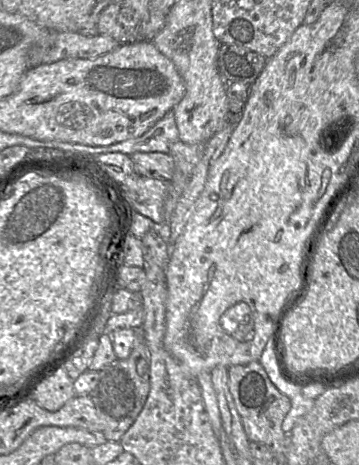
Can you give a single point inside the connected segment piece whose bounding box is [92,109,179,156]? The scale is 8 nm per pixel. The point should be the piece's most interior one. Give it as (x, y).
(159, 138)

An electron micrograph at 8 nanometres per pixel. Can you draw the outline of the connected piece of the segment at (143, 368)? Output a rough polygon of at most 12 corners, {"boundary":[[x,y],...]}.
{"boundary":[[139,331],[130,356],[99,371],[90,396],[119,442],[150,392],[149,348]]}

